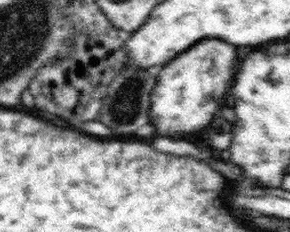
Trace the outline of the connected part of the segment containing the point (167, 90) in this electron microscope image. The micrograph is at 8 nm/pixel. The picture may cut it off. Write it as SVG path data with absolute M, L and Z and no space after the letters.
M205 38L178 53L167 65L159 68L157 71L158 81L152 92L151 108L149 109L150 131L157 136L161 135L171 139L181 139L181 137L177 137L179 133L201 132L201 129L213 121L213 117L218 115L224 106L227 83L232 83L235 73L238 73L235 59L237 59L237 47L235 45L229 44L221 38Z

